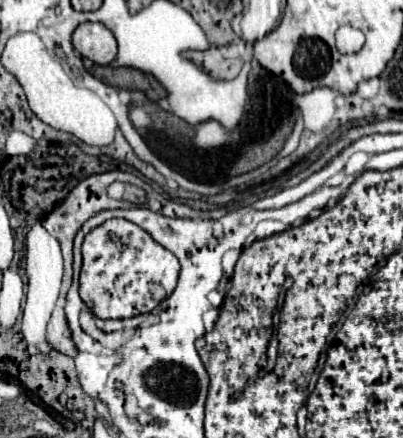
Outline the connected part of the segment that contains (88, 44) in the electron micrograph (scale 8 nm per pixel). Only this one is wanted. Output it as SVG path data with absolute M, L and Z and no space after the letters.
M82 23L72 35L74 49L96 65L110 65L116 59L116 39L102 23Z

